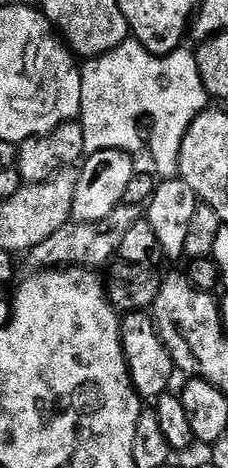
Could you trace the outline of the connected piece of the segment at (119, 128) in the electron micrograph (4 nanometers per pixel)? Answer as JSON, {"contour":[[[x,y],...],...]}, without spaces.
{"contour":[[[127,39],[117,48],[101,57],[86,60],[81,70],[81,107],[79,124],[83,131],[83,143],[86,154],[98,153],[101,150],[123,150],[132,154],[134,147],[140,145],[139,123],[147,119],[155,128],[157,148],[153,151],[154,174],[158,180],[176,180],[179,175],[178,157],[182,150],[182,141],[186,137],[191,123],[210,104],[211,98],[203,87],[199,77],[196,54],[187,47],[177,49],[167,56],[156,57],[146,51],[135,39]]]}

